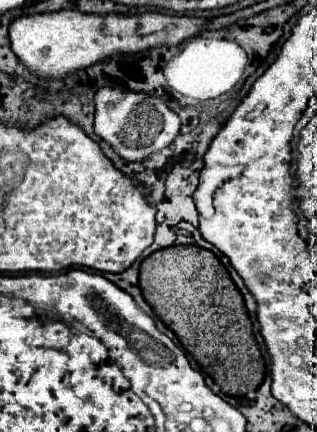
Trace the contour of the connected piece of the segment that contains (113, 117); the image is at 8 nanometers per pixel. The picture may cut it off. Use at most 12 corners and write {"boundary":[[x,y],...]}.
{"boundary":[[121,86],[95,94],[95,132],[125,160],[179,136],[179,116]]}

